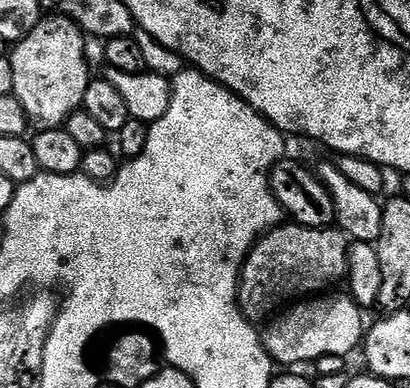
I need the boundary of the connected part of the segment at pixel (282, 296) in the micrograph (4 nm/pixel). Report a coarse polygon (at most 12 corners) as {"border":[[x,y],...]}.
{"border":[[343,229],[261,236],[238,300],[253,323],[348,276]]}

